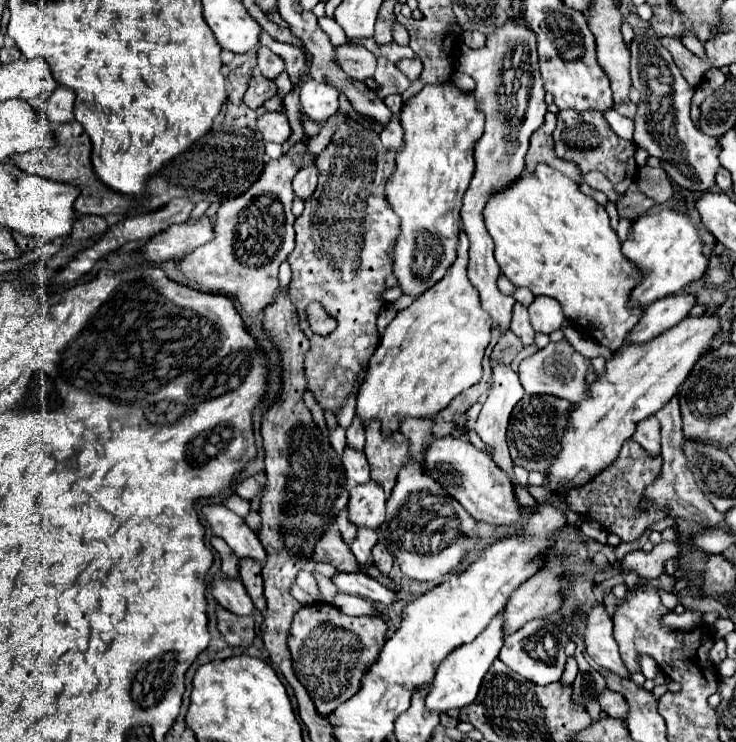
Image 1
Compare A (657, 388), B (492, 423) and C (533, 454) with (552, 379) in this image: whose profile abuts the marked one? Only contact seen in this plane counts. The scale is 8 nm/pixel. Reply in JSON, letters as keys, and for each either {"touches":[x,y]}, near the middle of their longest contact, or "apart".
{"A":{"touches":[586,399]},"B":{"touches":[520,382]},"C":{"touches":[550,394]}}

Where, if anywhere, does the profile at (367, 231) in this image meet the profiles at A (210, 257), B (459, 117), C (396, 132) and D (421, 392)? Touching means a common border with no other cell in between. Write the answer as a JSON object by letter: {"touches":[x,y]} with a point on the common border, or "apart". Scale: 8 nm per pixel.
{"A":{"touches":[295,239]},"B":{"touches":[397,215]},"C":{"touches":[382,143]},"D":{"touches":[373,352]}}

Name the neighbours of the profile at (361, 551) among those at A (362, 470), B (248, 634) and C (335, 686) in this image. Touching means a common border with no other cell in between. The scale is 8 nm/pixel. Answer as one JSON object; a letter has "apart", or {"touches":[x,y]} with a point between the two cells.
{"A":"apart","B":"apart","C":"apart"}

